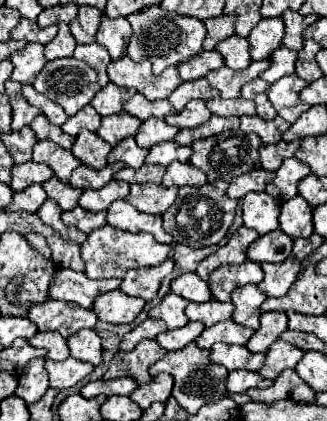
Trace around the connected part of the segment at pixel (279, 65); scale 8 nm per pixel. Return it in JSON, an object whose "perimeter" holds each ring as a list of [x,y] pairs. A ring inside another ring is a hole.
{"perimeter":[[[280,46],[270,56],[270,68],[264,70],[260,74],[260,78],[266,80],[268,84],[274,84],[276,80],[280,80],[284,76],[294,74],[294,62],[296,62],[296,50],[290,50],[286,46]]]}

